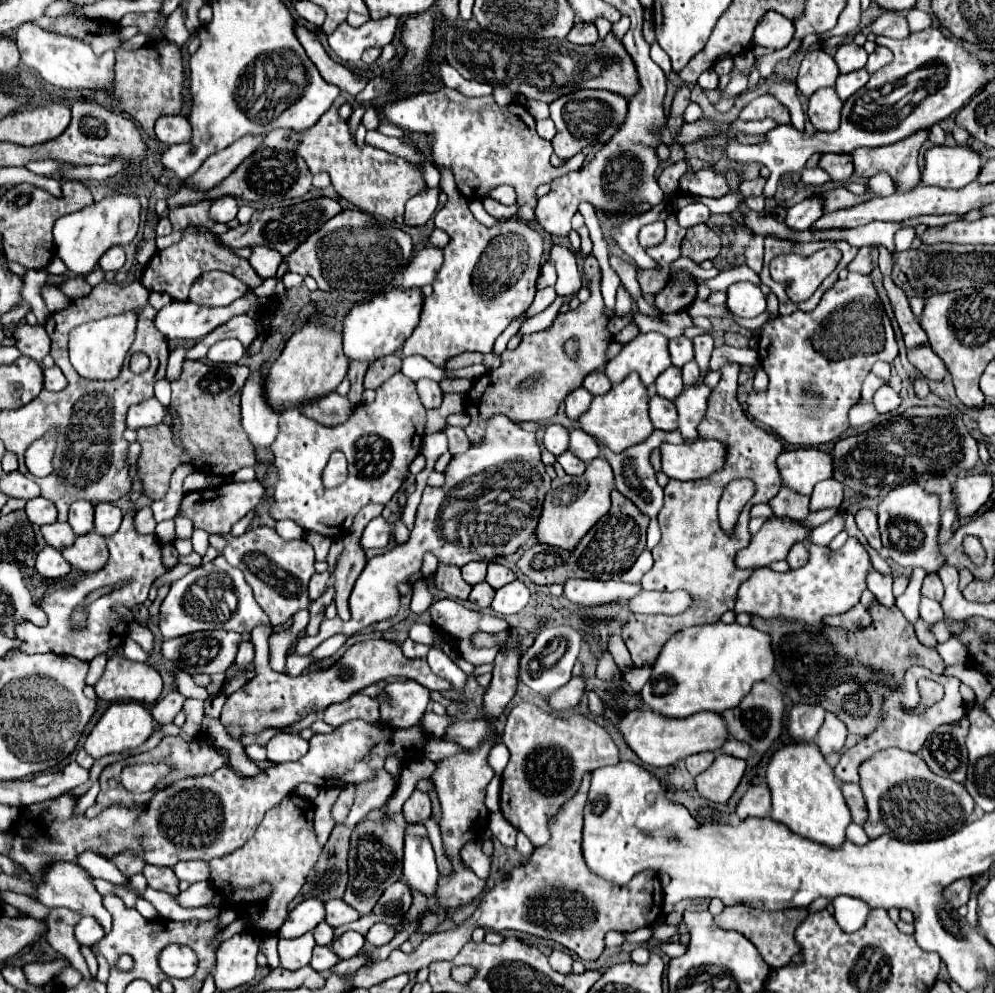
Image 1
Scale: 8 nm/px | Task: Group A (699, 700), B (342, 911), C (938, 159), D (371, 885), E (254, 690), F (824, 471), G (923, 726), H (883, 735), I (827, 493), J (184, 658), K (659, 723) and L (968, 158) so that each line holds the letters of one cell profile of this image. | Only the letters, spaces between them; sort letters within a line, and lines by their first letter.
A
B
C L
D
E
F
G H
I
J
K

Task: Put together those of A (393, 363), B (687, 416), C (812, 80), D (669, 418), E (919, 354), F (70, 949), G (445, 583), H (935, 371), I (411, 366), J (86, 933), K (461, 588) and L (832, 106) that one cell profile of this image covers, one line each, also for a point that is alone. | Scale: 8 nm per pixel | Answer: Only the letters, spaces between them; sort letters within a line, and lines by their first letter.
A
B
C
D
E H
F
G K
I
J
L

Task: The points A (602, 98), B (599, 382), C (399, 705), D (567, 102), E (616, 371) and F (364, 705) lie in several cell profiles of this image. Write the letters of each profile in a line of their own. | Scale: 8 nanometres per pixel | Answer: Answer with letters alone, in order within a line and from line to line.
A D
B
C
E
F

